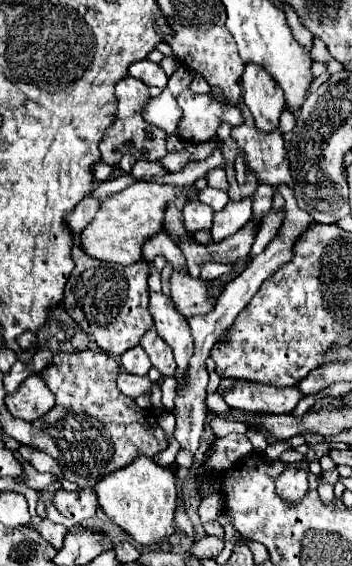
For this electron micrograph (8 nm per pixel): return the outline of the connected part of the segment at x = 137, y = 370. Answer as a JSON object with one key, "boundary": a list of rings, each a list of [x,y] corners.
{"boundary":[[[141,345],[125,351],[121,355],[121,363],[123,363],[125,371],[133,373],[133,375],[147,375],[147,371],[151,369],[151,361],[149,361],[149,357]]]}

